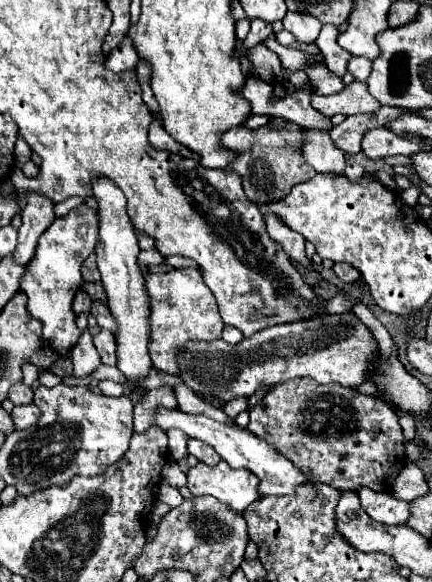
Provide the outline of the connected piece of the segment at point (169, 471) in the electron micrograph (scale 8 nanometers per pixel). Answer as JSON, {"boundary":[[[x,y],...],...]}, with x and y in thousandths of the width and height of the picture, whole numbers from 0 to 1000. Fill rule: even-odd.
{"boundary":[[[389,792],[389,799],[380,799],[380,813],[375,813],[375,823],[384,823],[398,837],[417,840],[417,837],[431,837],[431,816],[417,809],[412,796],[407,792]]]}

